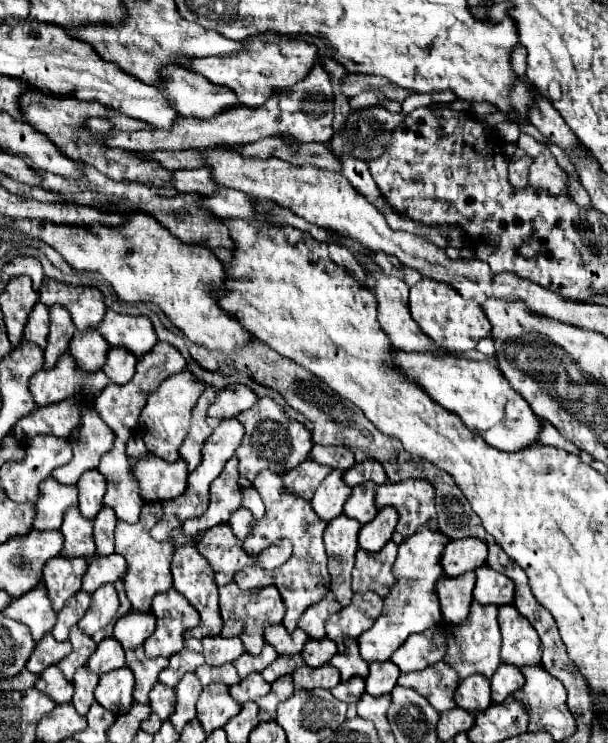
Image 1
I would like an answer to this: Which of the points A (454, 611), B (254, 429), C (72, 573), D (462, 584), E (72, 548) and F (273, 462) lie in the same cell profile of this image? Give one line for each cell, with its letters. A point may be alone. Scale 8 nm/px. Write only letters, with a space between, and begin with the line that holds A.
A D
B F
C
E

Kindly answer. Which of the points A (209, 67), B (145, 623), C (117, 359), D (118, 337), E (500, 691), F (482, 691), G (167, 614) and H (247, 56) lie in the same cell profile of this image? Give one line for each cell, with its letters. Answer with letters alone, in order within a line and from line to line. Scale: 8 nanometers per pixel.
A H
B
C
D
E
F
G

